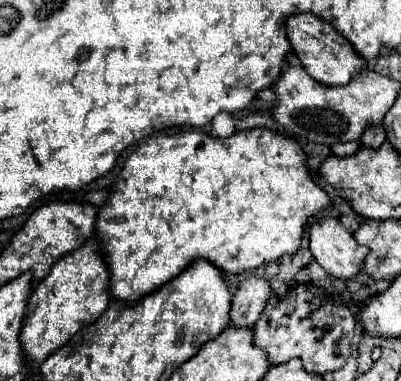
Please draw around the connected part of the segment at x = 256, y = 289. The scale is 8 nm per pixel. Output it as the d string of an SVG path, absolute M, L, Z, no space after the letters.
M249 276L245 282L241 282L239 290L233 296L231 322L235 326L253 326L259 320L261 312L265 310L269 296L271 296L269 280L261 276Z

